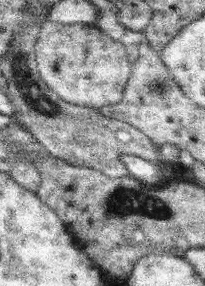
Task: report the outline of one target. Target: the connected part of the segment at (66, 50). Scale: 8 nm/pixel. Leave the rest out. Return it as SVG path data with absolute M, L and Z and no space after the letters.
M46 20L38 30L34 44L36 65L42 81L64 101L71 104L99 108L122 100L126 82L130 77L131 65L125 47L119 41L110 39L100 29L88 24L70 24Z

